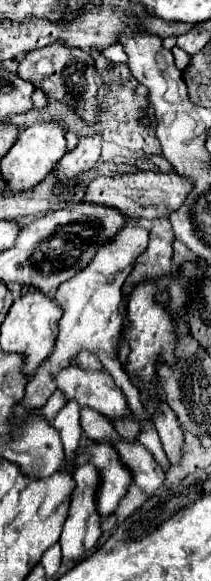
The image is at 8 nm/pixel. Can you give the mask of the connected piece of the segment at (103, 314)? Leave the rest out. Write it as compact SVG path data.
M126 218L124 228L114 236L114 240L108 240L108 244L104 244L104 248L100 248L100 252L96 252L92 262L86 268L82 268L74 278L60 284L60 288L56 290L56 296L52 296L60 304L60 308L64 312L62 318L60 318L60 332L58 332L58 338L56 338L56 346L54 346L54 352L50 354L50 358L40 366L42 374L36 372L26 385L24 400L22 400L22 404L16 406L16 418L22 418L30 410L42 408L42 402L46 402L48 396L56 390L54 376L60 370L64 370L64 366L68 366L70 360L80 350L90 350L94 356L98 356L98 360L110 372L114 382L118 386L122 386L122 392L128 398L128 406L130 406L132 414L138 416L138 424L140 424L138 442L144 444L154 454L154 458L160 462L160 466L166 470L170 466L170 462L168 462L168 458L166 458L166 454L162 450L160 438L158 438L158 434L154 430L154 424L150 422L148 412L144 412L144 406L140 406L142 404L140 402L140 392L132 386L132 382L128 380L126 372L122 370L122 366L120 366L120 362L116 358L118 340L120 340L122 326L124 326L122 312L120 312L122 284L128 278L130 270L134 268L134 262L140 256L140 252L144 252L144 248L148 246L148 234L150 232L144 226L140 226L138 222Z

